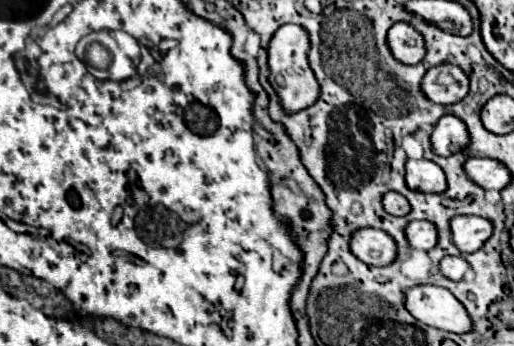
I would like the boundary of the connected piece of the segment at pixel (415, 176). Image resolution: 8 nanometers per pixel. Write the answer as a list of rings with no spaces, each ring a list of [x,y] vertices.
[[[408,160],[406,164],[406,184],[418,192],[442,194],[448,188],[444,170],[430,160]]]

